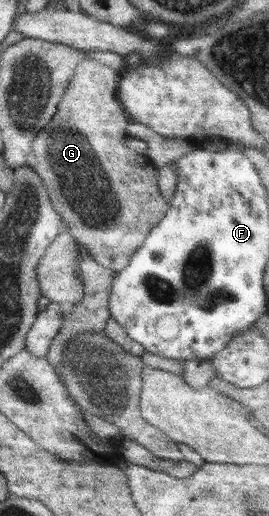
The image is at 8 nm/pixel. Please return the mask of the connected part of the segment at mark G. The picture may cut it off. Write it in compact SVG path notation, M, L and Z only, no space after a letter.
M88 57L80 61L67 81L54 119L44 125L32 140L36 156L34 172L42 178L53 210L67 226L70 234L88 250L88 254L114 273L124 270L131 256L142 246L147 234L166 215L169 202L158 188L156 165L148 155L132 151L127 146L131 136L126 126L132 122L117 98L120 74L104 63Z

